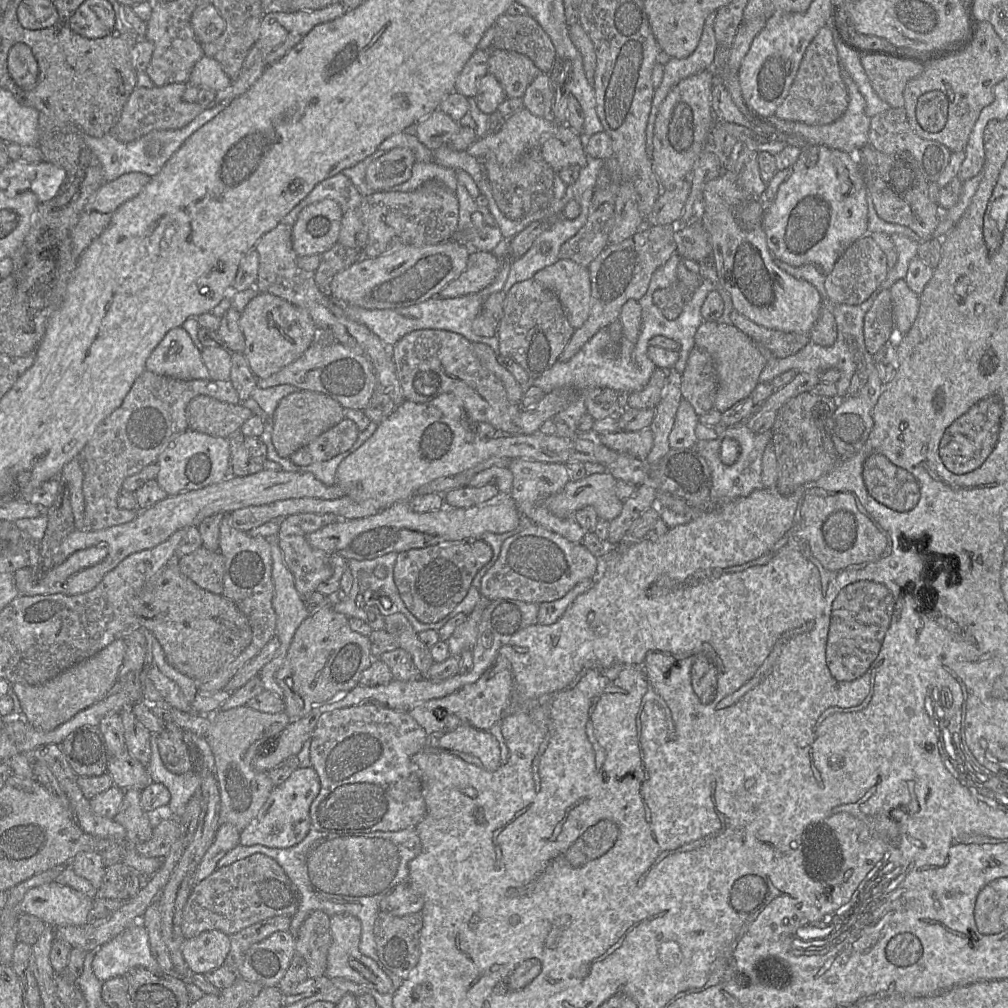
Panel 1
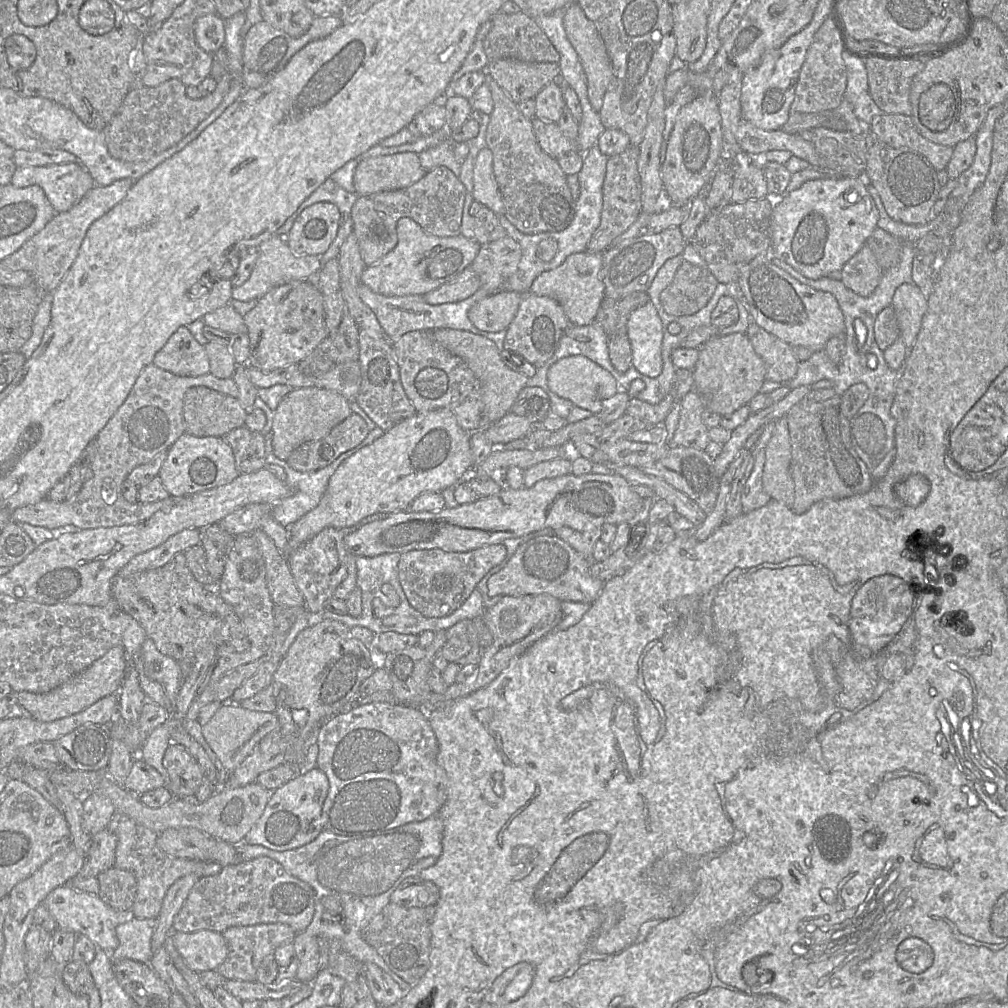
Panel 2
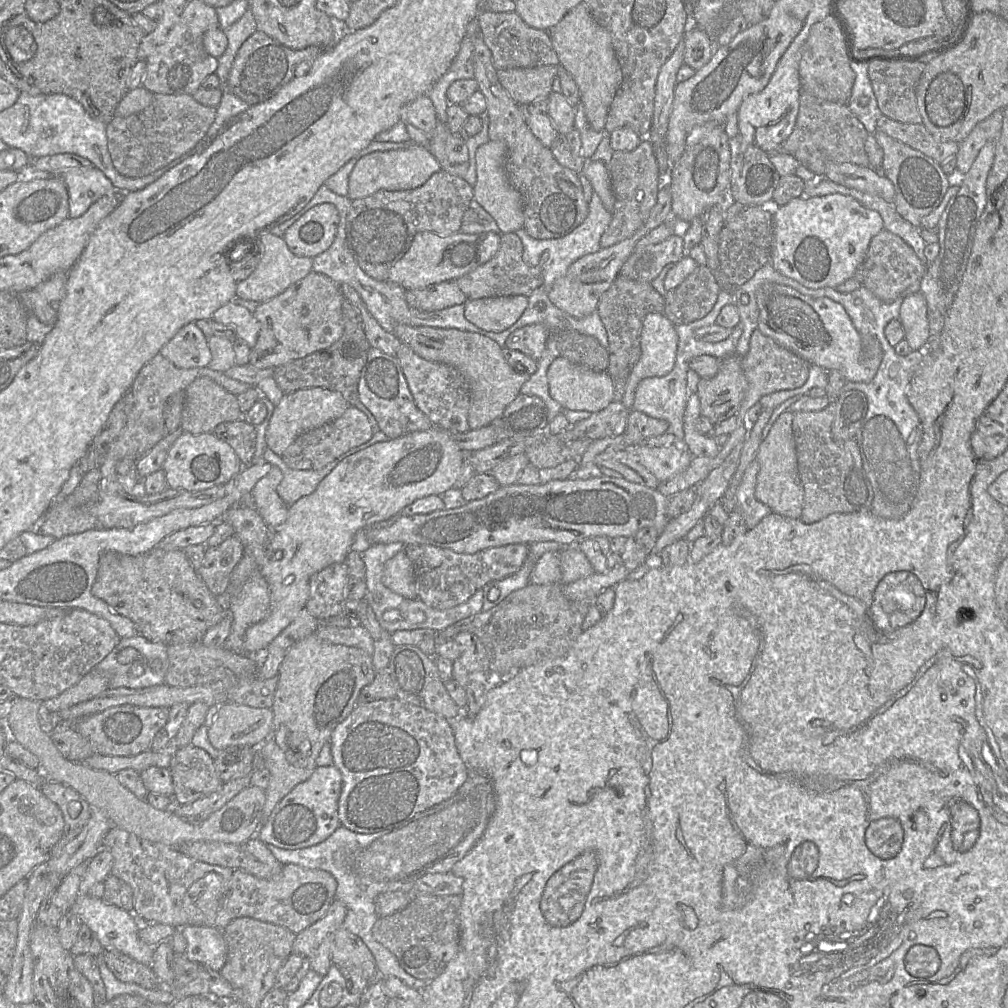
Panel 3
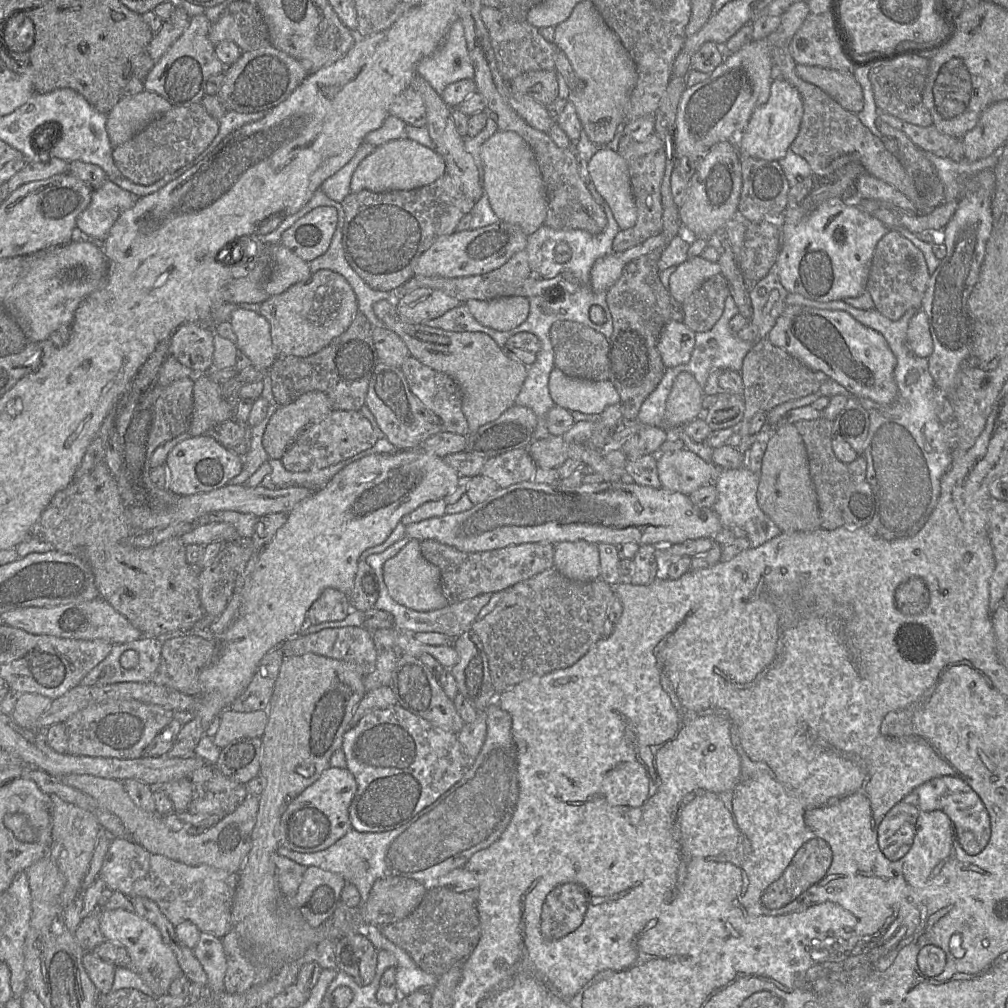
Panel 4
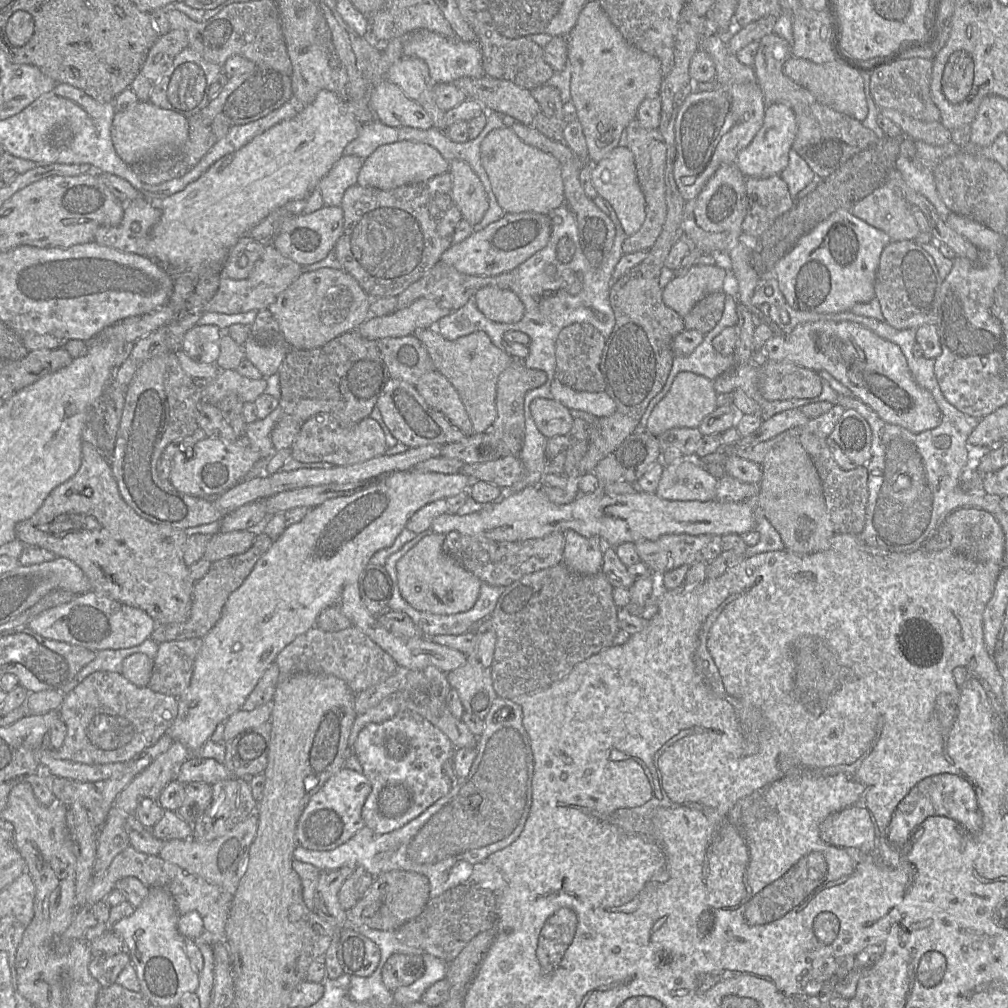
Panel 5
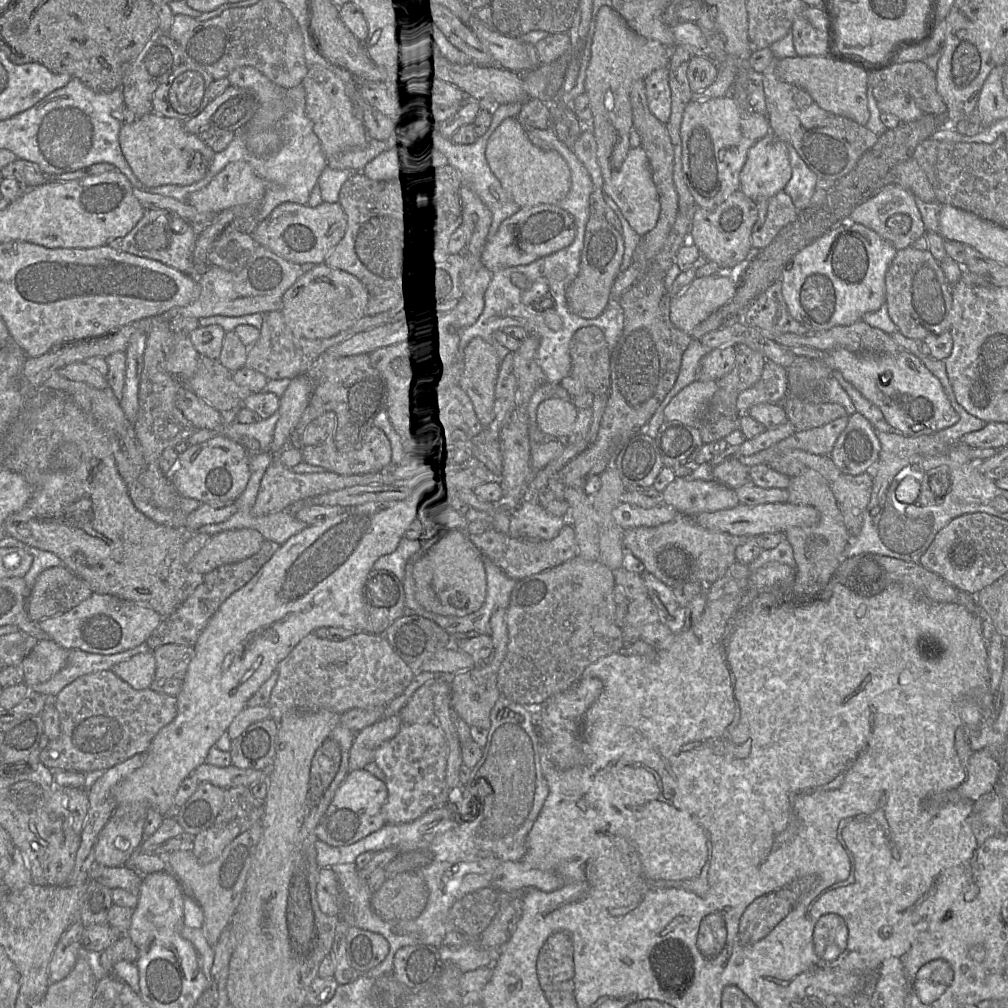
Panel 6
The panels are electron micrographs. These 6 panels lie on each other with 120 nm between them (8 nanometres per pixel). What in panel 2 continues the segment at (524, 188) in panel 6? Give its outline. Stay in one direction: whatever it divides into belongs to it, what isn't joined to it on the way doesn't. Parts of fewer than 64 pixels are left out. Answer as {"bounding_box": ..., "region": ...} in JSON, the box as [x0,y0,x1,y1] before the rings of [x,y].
{"bounding_box":[471,147,504,215],"region":[[[488,147],[480,150],[476,157],[471,195],[496,215],[504,215],[504,204],[493,173],[493,154]]]}

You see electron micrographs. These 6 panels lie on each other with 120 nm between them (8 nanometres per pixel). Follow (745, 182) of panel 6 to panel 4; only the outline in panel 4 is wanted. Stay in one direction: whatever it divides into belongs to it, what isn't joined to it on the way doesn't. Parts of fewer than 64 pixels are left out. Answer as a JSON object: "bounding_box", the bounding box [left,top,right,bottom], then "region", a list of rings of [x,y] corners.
{"bounding_box":[738,79,803,161],"region":[[[783,79],[772,80],[769,98],[753,111],[740,136],[738,151],[756,159],[779,161],[797,137],[802,116],[803,103],[799,92]]]}

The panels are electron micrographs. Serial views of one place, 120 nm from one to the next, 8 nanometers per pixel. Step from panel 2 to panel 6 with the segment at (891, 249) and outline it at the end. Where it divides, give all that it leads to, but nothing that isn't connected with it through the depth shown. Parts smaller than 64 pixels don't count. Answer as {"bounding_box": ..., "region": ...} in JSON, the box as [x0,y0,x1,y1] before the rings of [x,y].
{"bounding_box":[885,246,952,341],"region":[[[912,246],[898,250],[885,275],[886,302],[891,320],[903,336],[923,341],[927,336],[949,332],[952,323],[952,285],[948,283],[939,262],[929,250],[917,250]]]}

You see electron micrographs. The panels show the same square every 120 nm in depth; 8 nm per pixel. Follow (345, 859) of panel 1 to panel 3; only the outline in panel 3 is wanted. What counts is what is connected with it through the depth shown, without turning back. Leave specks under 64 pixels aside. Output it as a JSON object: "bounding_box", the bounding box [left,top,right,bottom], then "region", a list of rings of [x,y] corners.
{"bounding_box":[268,773,495,992],"region":[[[468,773],[465,783],[449,799],[395,824],[393,828],[374,834],[360,834],[340,826],[325,841],[312,847],[299,850],[286,850],[271,845],[268,847],[282,865],[294,864],[330,873],[337,882],[335,900],[341,901],[347,908],[343,926],[363,940],[375,959],[380,977],[396,977],[408,987],[423,992],[432,980],[419,980],[409,975],[400,966],[397,958],[374,939],[372,928],[379,918],[376,913],[376,898],[386,892],[409,893],[420,878],[430,874],[450,872],[482,838],[494,809],[495,795],[492,781],[488,777]]]}

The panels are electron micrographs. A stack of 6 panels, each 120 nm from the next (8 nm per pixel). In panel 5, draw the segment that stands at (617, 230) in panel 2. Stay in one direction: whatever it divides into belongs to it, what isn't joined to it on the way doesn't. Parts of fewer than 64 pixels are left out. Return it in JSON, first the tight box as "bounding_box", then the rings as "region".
{"bounding_box":[622,118,667,254],"region":[[[634,118],[625,128],[627,134],[627,148],[633,153],[637,179],[644,194],[646,203],[646,217],[643,225],[632,236],[628,236],[622,244],[624,254],[632,254],[638,251],[648,251],[655,244],[662,232],[667,214],[665,199],[665,168],[667,147],[665,140],[657,129],[645,129]]]}

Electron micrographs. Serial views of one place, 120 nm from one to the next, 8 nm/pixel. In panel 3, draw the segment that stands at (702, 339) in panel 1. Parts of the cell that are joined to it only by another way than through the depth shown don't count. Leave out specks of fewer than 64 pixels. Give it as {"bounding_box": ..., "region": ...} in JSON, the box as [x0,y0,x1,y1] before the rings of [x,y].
{"bounding_box":[696,354,748,424],"region":[[[738,354],[723,358],[718,373],[710,379],[701,378],[696,394],[700,399],[701,413],[714,424],[722,422],[739,413],[744,400],[748,383],[742,370],[741,359]]]}

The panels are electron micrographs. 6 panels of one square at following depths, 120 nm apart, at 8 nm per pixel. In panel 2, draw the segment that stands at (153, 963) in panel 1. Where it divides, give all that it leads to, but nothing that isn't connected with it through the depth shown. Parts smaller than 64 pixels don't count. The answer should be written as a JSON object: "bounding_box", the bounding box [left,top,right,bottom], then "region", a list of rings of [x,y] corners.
{"bounding_box":[110,915,154,964],"region":[[[130,915],[116,927],[115,933],[119,944],[110,953],[112,961],[127,958],[149,964],[153,953],[151,950],[151,939],[154,933],[153,922]]]}

